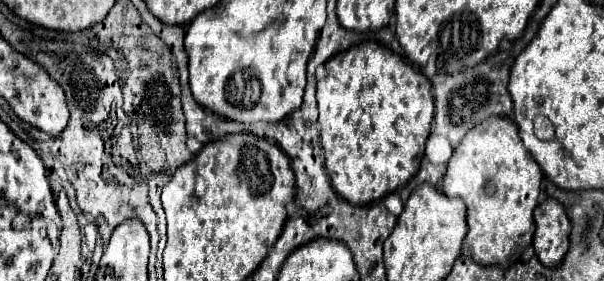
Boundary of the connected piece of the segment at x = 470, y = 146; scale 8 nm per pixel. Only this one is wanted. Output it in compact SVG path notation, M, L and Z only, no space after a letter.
M488 117L474 125L448 161L444 195L460 197L468 209L466 245L478 265L516 263L534 237L534 209L538 205L542 171L530 157L510 117Z

